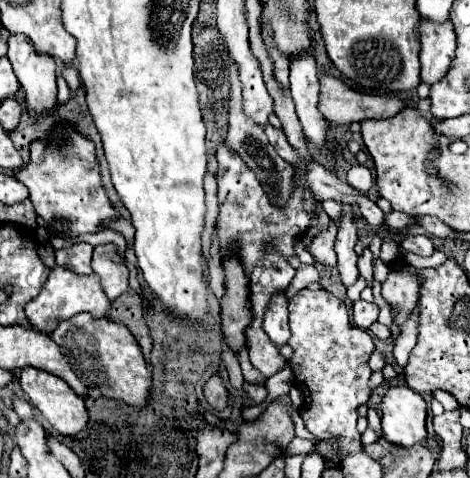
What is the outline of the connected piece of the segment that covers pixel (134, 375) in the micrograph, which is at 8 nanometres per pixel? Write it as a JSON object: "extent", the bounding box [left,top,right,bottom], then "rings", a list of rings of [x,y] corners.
{"extent":[51,313,151,407],"rings":[[[89,313],[73,315],[51,333],[51,339],[59,345],[61,353],[67,357],[71,369],[77,373],[85,387],[99,389],[107,399],[121,401],[131,407],[147,407],[151,391],[151,373],[143,359],[141,347],[131,335],[131,331],[111,319],[93,319]]]}

